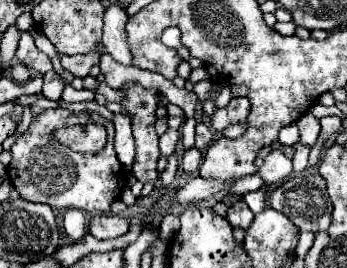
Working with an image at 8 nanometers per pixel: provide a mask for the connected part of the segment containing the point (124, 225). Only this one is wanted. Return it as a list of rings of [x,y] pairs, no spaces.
[[[95,216],[89,222],[89,234],[93,234],[99,240],[119,238],[127,234],[127,230],[129,230],[129,222],[121,216]]]

